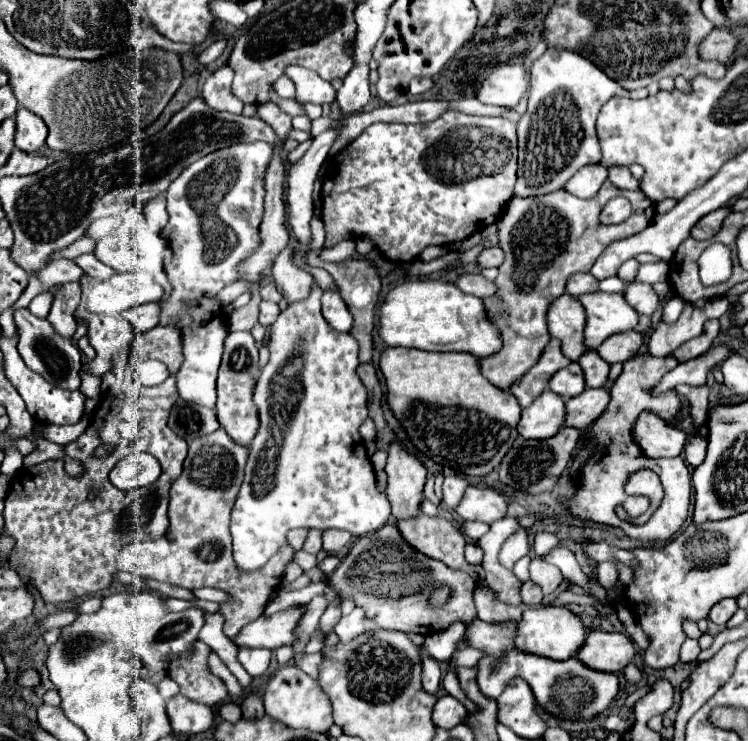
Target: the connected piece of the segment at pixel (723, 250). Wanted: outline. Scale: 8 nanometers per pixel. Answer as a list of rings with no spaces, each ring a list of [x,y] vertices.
[[[712,242],[700,256],[700,276],[704,276],[706,286],[726,282],[732,276],[730,248]]]

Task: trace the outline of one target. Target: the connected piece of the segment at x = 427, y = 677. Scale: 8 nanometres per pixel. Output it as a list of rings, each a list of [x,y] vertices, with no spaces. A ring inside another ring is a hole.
[[[422,656],[422,684],[424,684],[424,690],[430,692],[430,694],[438,694],[438,688],[440,688],[440,668],[436,664],[436,660],[432,660],[430,656]]]

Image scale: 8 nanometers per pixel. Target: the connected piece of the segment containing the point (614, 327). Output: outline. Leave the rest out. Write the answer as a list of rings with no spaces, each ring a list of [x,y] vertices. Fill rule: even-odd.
[[[594,292],[578,298],[588,314],[586,324],[586,344],[590,350],[596,350],[606,338],[618,332],[634,330],[638,324],[638,312],[628,306],[624,294],[606,294]]]

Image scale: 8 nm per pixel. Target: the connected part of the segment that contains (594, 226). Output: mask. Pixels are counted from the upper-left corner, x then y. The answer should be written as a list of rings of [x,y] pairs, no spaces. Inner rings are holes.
[[[606,180],[600,192],[590,200],[580,200],[568,192],[550,192],[536,198],[518,198],[506,206],[498,220],[500,248],[504,250],[504,264],[500,264],[500,274],[496,278],[498,294],[484,298],[488,316],[500,324],[504,336],[504,348],[490,358],[482,358],[482,372],[500,390],[510,390],[510,386],[524,376],[542,356],[550,342],[550,332],[546,324],[546,314],[550,304],[566,292],[566,278],[576,272],[590,272],[592,264],[604,252],[604,248],[616,240],[634,236],[642,232],[654,216],[654,202],[644,196],[644,192],[630,192],[616,188]],[[626,196],[632,202],[632,216],[622,224],[602,226],[598,224],[598,214],[610,198]],[[564,218],[568,220],[568,240],[564,244]]]

